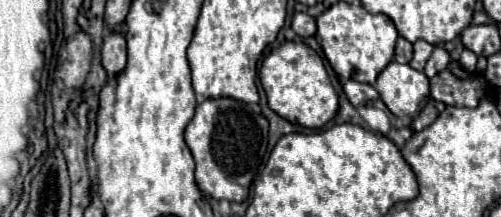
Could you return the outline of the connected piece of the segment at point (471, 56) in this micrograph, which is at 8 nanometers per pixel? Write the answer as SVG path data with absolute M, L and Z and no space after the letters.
M464 49L459 63L465 70L469 71L469 73L474 73L476 71L477 60L478 57L472 51Z

